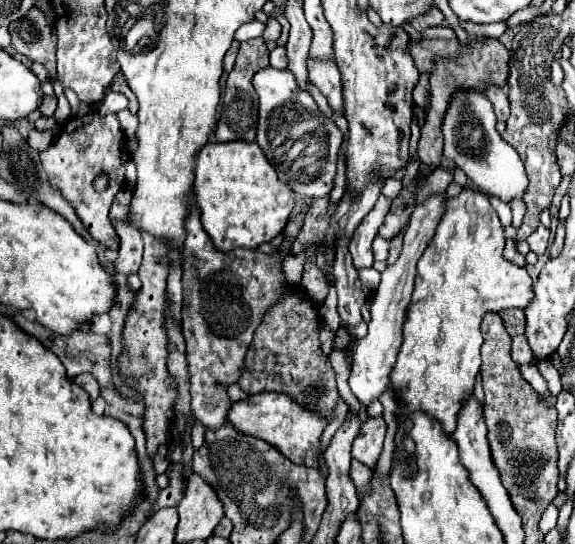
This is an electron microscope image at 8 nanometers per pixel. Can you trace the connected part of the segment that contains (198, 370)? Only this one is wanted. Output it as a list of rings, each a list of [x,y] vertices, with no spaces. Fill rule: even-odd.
[[[192,206],[190,216],[186,220],[186,242],[184,242],[184,308],[182,308],[182,334],[186,338],[186,358],[190,364],[190,396],[192,396],[192,414],[204,424],[206,430],[216,430],[226,424],[226,412],[230,410],[230,398],[226,388],[232,382],[238,382],[240,368],[244,366],[244,354],[248,350],[248,342],[252,342],[252,334],[258,328],[262,314],[268,306],[276,304],[280,298],[280,286],[284,286],[284,274],[278,264],[278,258],[272,254],[262,254],[258,250],[232,250],[220,252],[210,242],[210,236],[200,224],[200,212]]]

